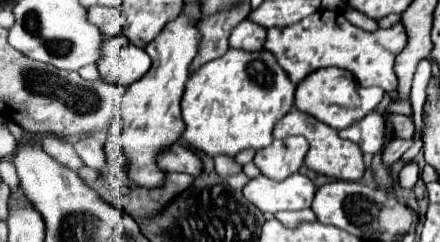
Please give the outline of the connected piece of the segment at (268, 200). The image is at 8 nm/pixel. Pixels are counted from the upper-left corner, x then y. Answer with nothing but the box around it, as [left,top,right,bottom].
[243,173,315,213]

